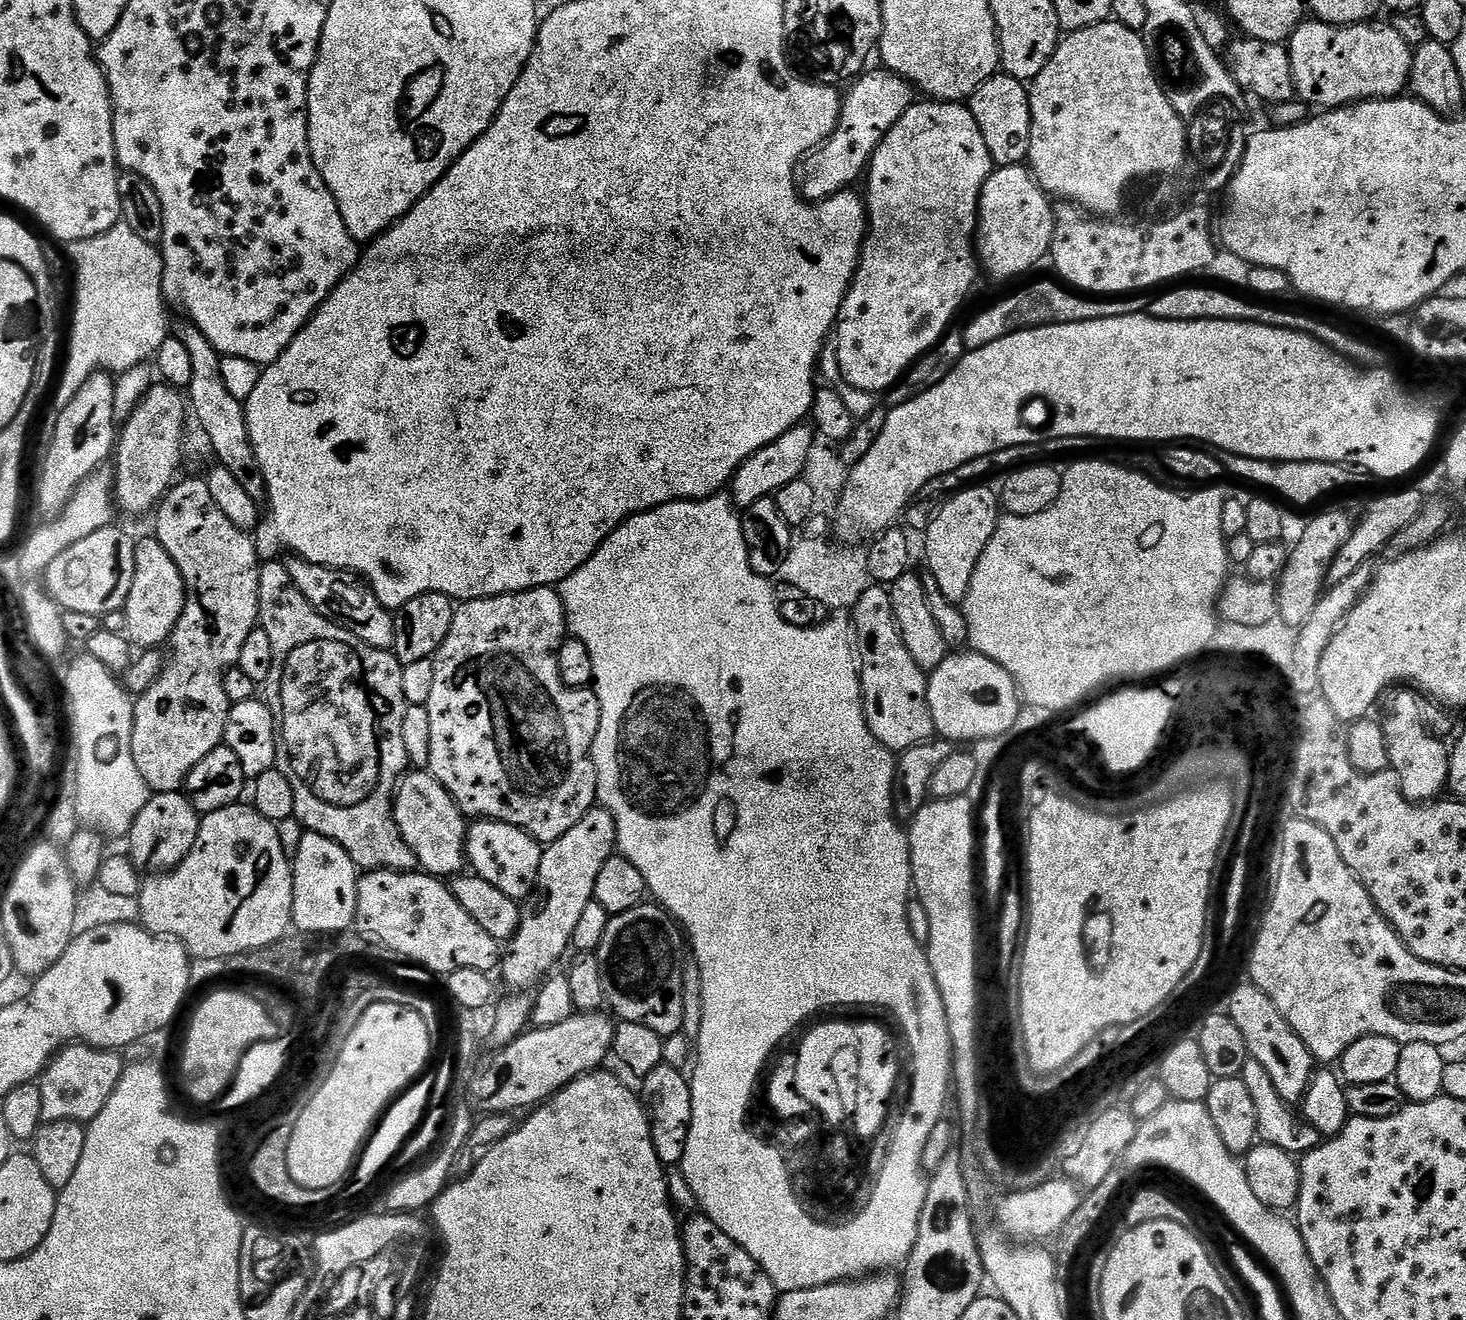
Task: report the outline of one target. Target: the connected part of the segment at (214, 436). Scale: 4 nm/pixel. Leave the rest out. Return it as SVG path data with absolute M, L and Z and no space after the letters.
M181 318L177 324L175 321L170 332L178 338L178 342L182 342L182 346L186 346L186 351L192 358L194 375L190 377L190 386L186 389L186 400L190 405L191 415L200 423L213 454L220 459L217 460L219 467L230 470L230 474L234 474L234 478L246 489L246 494L250 494L250 498L257 502L267 501L268 487L262 474L262 466L258 466L254 446L250 442L244 413L245 401L232 397L226 391L226 386L222 383L221 353L216 351L215 346L206 338L206 334L202 334L202 330L198 330L198 326L187 318Z

